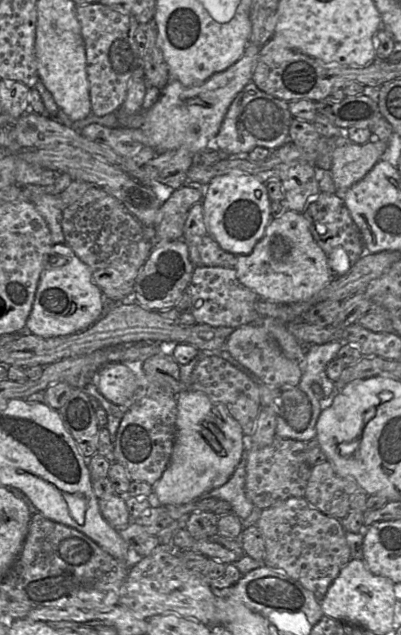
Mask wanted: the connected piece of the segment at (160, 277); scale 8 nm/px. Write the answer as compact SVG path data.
M174 240L153 247L146 263L140 270L132 294L132 300L149 311L160 312L175 308L176 303L187 289L195 266L184 240Z

